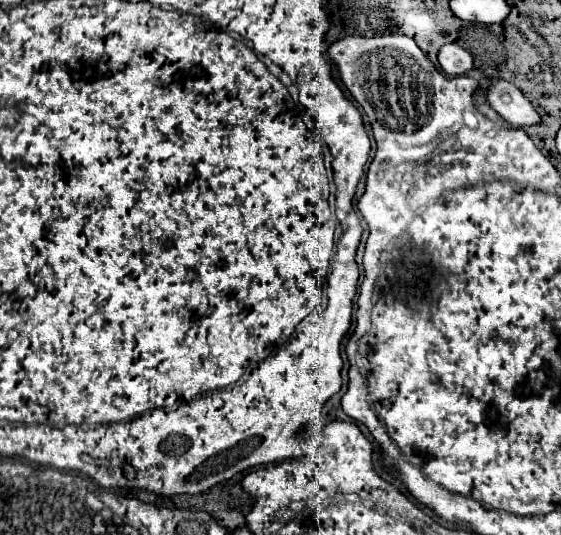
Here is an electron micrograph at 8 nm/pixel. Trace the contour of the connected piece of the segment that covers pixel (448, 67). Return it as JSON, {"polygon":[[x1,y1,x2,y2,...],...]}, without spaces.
{"polygon":[[449,43,449,45,443,45,439,49,439,65,441,69,449,75,449,77,459,77,459,75,465,75,471,67,473,67,473,57,469,51,461,49,459,45,455,43]]}

